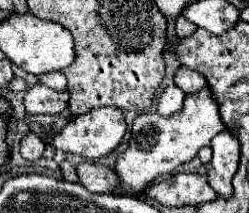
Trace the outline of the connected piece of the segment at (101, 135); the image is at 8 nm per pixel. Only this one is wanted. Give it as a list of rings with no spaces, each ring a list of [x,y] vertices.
[[[101,107],[73,118],[63,126],[61,132],[55,132],[53,128],[47,126],[45,140],[55,150],[71,152],[82,156],[85,160],[97,161],[101,156],[111,153],[113,148],[122,141],[125,133],[126,123],[122,111],[113,107]]]

